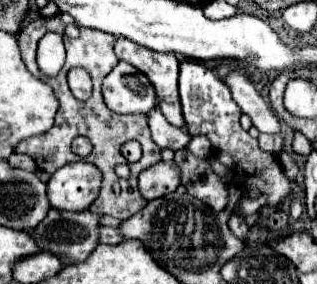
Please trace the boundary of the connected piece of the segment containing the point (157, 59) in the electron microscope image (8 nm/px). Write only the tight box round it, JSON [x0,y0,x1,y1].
[114,39,182,127]

